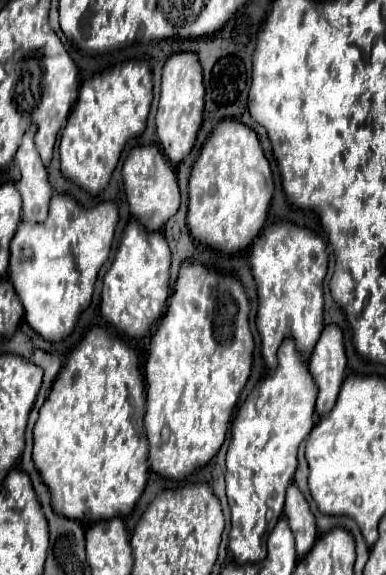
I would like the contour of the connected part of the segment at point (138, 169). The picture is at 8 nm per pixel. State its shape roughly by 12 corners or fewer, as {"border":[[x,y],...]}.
{"border":[[157,146],[123,162],[131,214],[159,232],[179,208],[175,168]]}

